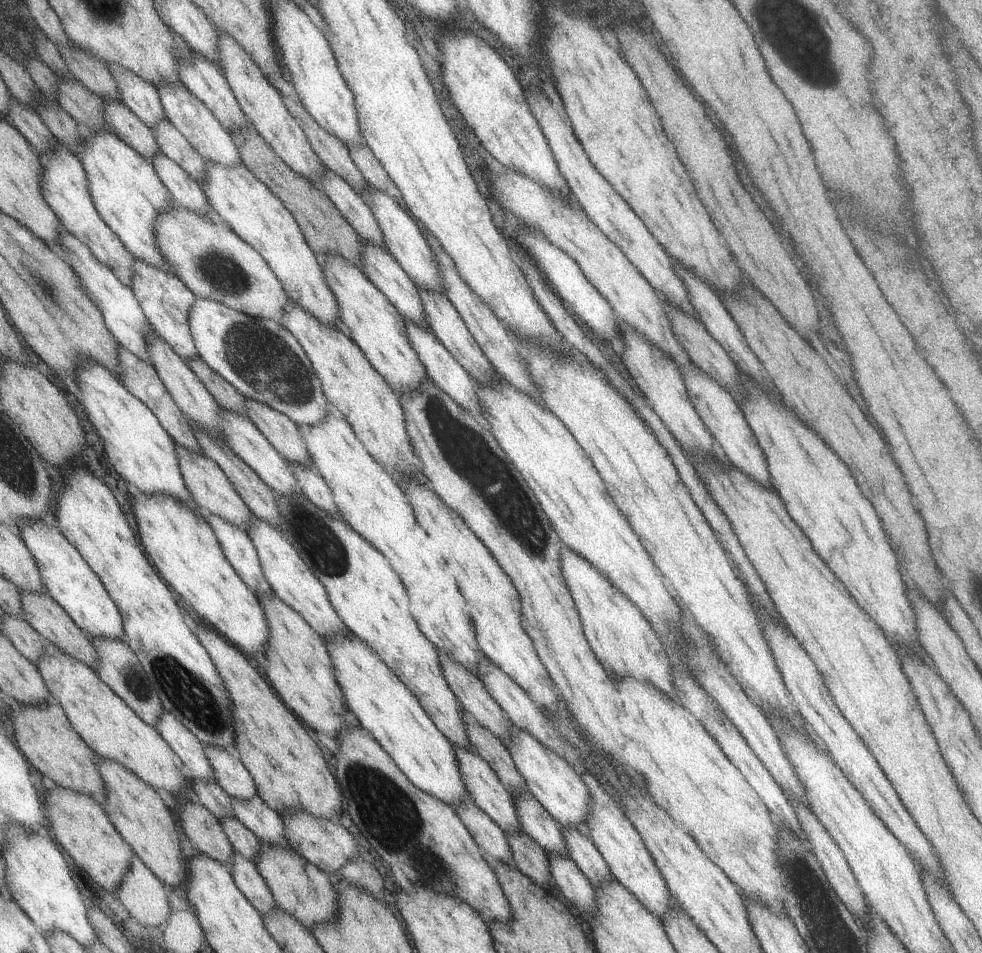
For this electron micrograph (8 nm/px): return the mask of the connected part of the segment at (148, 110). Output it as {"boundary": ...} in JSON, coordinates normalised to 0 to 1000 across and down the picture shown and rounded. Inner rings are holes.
{"boundary":[[[122,68],[110,71],[120,89],[121,103],[147,130],[153,134],[168,124],[168,118],[160,92],[138,77]]]}

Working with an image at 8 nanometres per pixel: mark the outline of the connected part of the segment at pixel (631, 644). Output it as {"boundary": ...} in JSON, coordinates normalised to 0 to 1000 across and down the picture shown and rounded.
{"boundary":[[[572,575],[570,582],[571,601],[585,634],[587,635],[595,667],[614,697],[623,714],[652,712],[664,722],[690,736],[687,725],[683,697],[676,682],[676,675],[668,665],[655,642],[635,625],[604,592],[578,575]]]}

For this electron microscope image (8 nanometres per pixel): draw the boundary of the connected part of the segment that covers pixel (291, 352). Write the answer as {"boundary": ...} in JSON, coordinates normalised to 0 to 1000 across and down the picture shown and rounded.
{"boundary":[[[201,313],[192,323],[191,340],[203,376],[240,407],[251,420],[263,421],[291,435],[303,448],[321,446],[330,441],[330,438],[338,431],[326,398],[322,395],[309,363],[305,363],[303,356],[284,338],[256,333],[229,319]]]}

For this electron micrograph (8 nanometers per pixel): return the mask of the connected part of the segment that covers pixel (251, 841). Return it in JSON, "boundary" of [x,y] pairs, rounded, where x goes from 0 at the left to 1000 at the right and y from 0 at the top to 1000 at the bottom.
{"boundary":[[[230,857],[223,860],[223,864],[237,892],[260,907],[260,897],[266,890],[264,879],[261,879],[261,876],[254,872],[240,857]]]}

